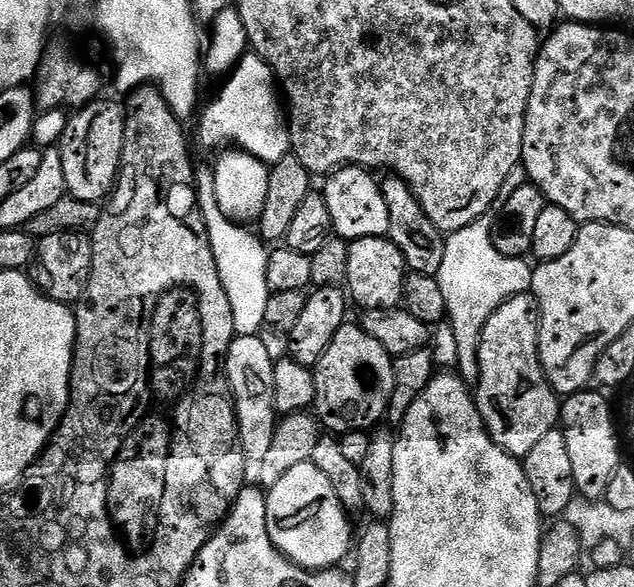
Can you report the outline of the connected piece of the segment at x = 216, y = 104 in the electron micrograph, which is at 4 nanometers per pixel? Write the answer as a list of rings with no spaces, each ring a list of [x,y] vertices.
[[[246,53],[221,84],[223,84],[221,92],[206,107],[204,104],[199,115],[201,124],[197,127],[197,135],[201,138],[202,145],[219,147],[218,149],[225,149],[232,145],[247,154],[254,155],[259,161],[268,165],[278,163],[282,157],[290,154],[287,115],[283,110],[283,99],[279,94],[279,84],[269,66],[257,54]]]

